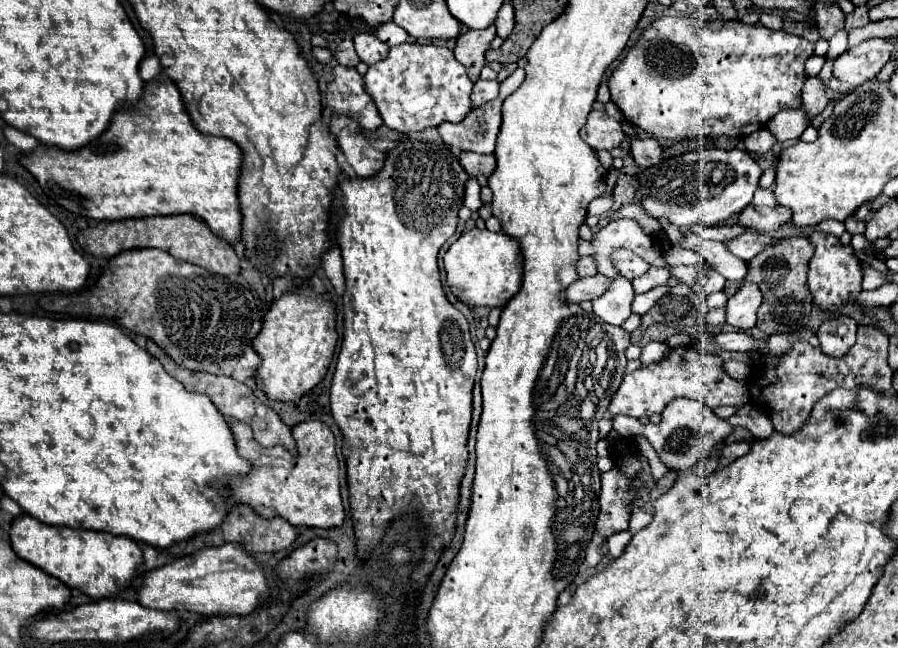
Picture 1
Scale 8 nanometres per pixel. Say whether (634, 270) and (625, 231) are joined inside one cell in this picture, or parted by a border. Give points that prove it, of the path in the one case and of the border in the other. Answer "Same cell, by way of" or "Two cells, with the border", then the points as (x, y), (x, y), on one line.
Two cells, with the border (618, 275), (611, 262), (611, 254), (617, 248), (632, 250), (637, 256), (646, 260), (650, 266)

